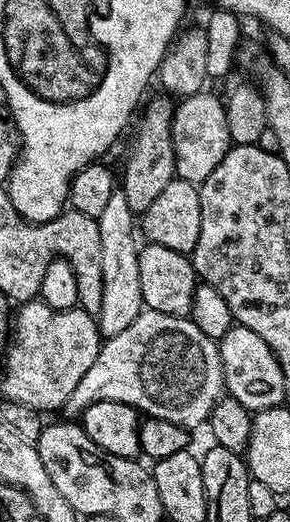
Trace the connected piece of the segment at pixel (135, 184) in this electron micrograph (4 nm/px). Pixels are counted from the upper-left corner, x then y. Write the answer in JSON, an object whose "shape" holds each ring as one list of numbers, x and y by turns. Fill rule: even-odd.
{"shape":[[162,97,155,98,148,106,146,103,142,107,138,115,139,131,131,142,131,152,127,156,127,167,123,170,123,178,121,174,121,193,125,196,131,211,137,216,141,216,145,208,149,208,149,204,157,200,157,195,176,178,171,135,176,103,170,97]]}

